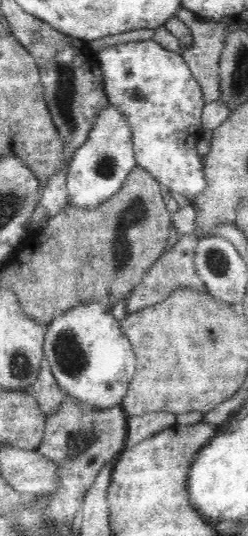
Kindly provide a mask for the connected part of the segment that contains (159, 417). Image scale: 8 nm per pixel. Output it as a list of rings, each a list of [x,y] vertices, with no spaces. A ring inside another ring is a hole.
[[[155,411],[128,417],[126,448],[132,449],[142,440],[172,428],[176,425],[176,414],[167,411]]]

